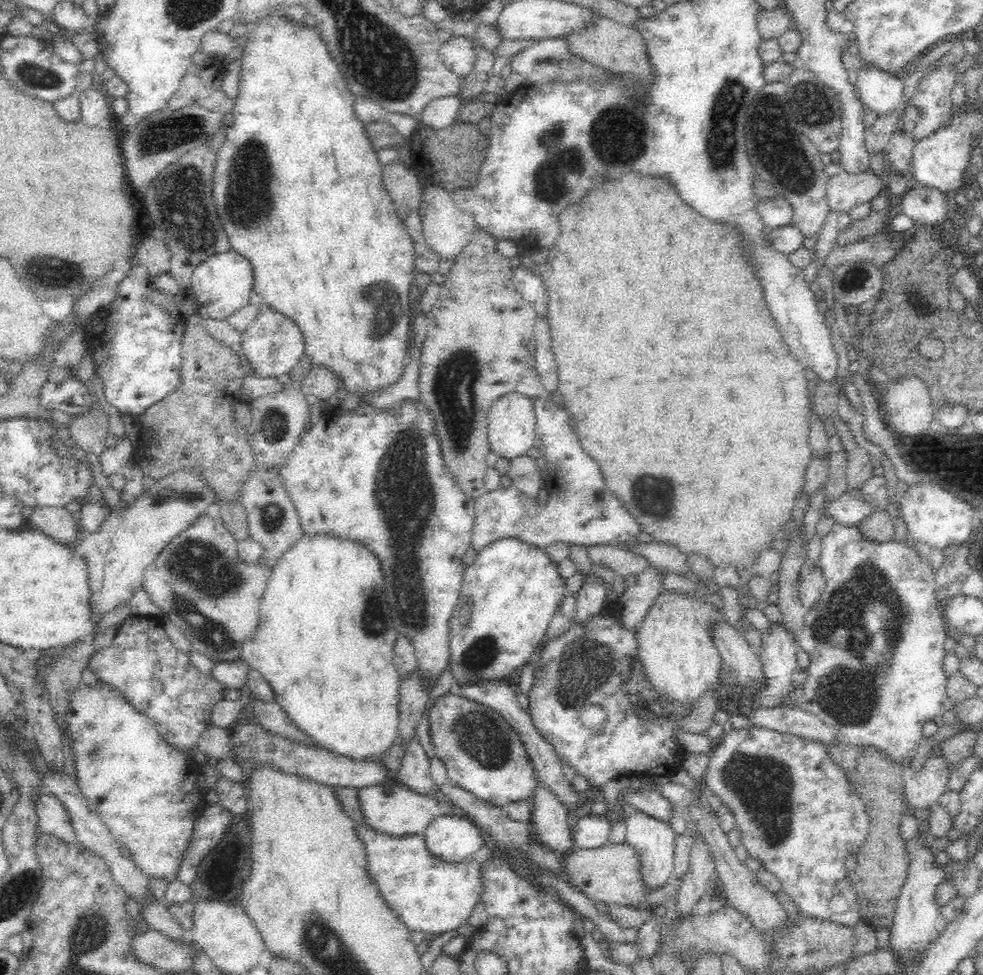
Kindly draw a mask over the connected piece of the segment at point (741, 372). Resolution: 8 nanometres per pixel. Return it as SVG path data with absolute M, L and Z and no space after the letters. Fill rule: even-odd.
M630 170L620 178L604 176L600 184L586 190L578 202L568 204L562 214L558 214L558 236L545 252L545 262L539 275L549 294L549 309L544 319L550 326L560 394L566 403L566 409L565 405L563 408L570 415L585 453L602 468L608 487L625 502L643 530L653 535L654 542L672 542L685 553L695 550L706 554L715 566L726 563L742 572L762 548L770 548L771 540L777 538L780 530L788 524L796 492L803 488L804 470L811 454L809 420L812 411L808 401L810 375L788 351L782 332L776 327L776 321L765 301L766 293L759 275L753 240L745 238L737 222L726 218L710 220L688 206L680 198L676 186L668 182L668 178L646 176Z

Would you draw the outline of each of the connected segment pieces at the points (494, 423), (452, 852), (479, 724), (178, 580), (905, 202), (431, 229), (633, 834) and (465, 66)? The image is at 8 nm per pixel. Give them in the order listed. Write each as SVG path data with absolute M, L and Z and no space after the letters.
M516 390L502 394L498 401L493 403L488 414L488 441L490 448L497 456L514 458L526 455L528 449L535 446L535 430L537 416L534 407L535 398L518 393Z
M448 814L430 822L425 833L430 852L446 860L466 860L472 858L481 848L490 846L483 830L470 819Z
M448 692L439 697L429 716L432 746L435 754L445 762L447 780L467 788L478 798L490 800L490 803L502 808L518 800L533 799L539 786L533 760L527 753L518 731L500 714L500 711L490 705Z
M204 514L199 516L194 522L193 525L175 536L169 543L165 545L162 552L150 562L150 564L145 568L144 580L142 586L146 589L146 592L150 595L150 598L154 601L154 604L164 612L164 620L170 620L180 628L180 631L183 633L185 638L191 642L191 646L194 650L205 654L208 658L211 658L215 661L230 661L232 659L241 658L241 648L243 642L249 636L252 636L260 624L259 619L259 606L262 593L265 590L266 583L272 574L272 566L263 562L263 560L254 560L254 562L248 562L247 560L242 560L238 552L238 540L237 538L224 526L223 520L220 518L211 518L210 516Z
M912 184L902 195L899 212L913 218L918 225L932 227L946 218L947 205L945 194L937 188Z
M426 184L422 190L421 203L418 206L421 215L421 225L425 246L438 253L442 258L451 259L460 252L477 230L472 215L465 213L456 206L453 194L447 193L442 188Z
M634 809L630 817L625 818L627 834L625 842L636 847L642 857L642 875L650 887L662 887L667 884L673 870L674 852L676 852L676 838L672 824L660 821L644 810Z
M452 35L449 40L440 44L439 55L442 64L454 74L465 77L471 73L477 61L479 41L474 37Z

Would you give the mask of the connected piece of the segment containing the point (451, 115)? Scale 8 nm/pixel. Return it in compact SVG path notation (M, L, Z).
M448 94L430 101L418 117L421 126L428 125L432 128L444 128L454 123L460 115L460 110L465 104L460 94Z

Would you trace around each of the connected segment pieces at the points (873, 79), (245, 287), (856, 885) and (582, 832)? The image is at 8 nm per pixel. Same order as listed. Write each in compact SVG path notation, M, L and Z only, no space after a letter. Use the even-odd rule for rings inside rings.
M868 64L868 66L857 70L855 84L857 96L867 108L874 110L878 115L886 114L902 104L902 98L904 98L903 88L902 78L898 78L896 73L892 74L881 68L881 66L870 66Z
M235 248L211 254L204 262L199 262L191 274L189 292L197 300L197 312L200 316L225 319L228 314L248 303L255 287L256 275L250 259Z
M874 747L864 749L848 779L852 792L863 803L868 827L863 842L857 848L854 870L847 872L847 880L856 893L863 920L876 930L890 929L895 921L897 900L906 881L908 864L906 842L899 834L900 820L905 813L901 781L903 770L886 760Z
M587 815L579 820L573 829L577 850L598 849L609 843L613 818Z

